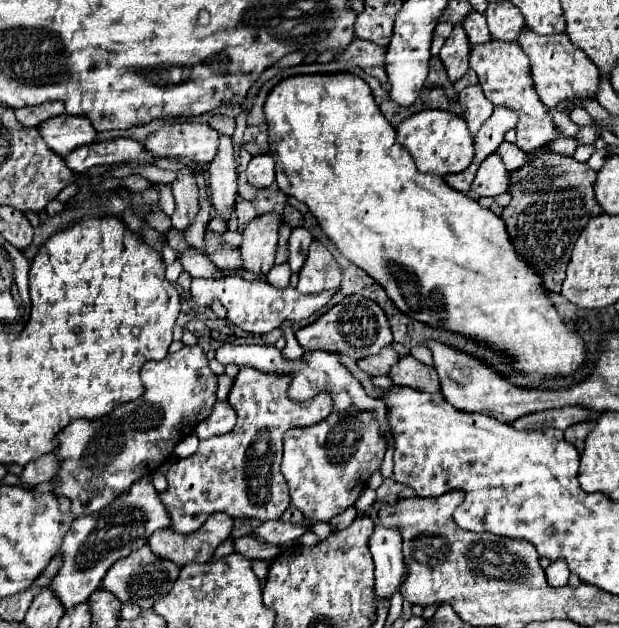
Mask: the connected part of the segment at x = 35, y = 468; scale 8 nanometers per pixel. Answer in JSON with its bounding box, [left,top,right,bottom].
[21,453,59,485]

